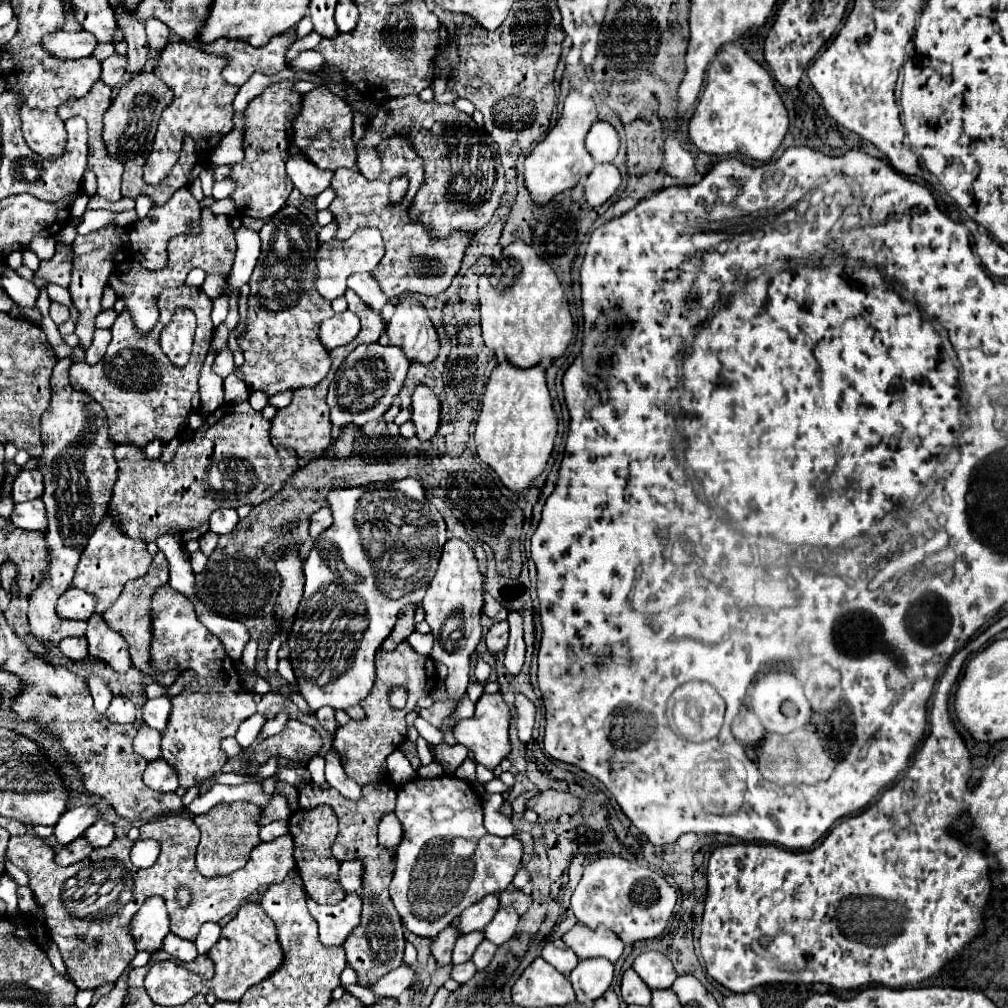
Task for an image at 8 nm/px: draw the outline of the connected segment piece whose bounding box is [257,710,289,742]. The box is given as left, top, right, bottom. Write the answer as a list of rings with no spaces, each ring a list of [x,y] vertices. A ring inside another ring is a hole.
[[[285,710],[281,716],[277,716],[275,720],[269,720],[269,722],[261,728],[257,740],[259,740],[259,742],[261,742],[261,740],[267,740],[267,738],[271,738],[273,734],[277,734],[279,730],[283,730],[283,726],[285,726],[287,720],[289,720],[289,718],[287,718],[287,710]]]

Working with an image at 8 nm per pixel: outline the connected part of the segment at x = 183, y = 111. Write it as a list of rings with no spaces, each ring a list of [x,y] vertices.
[[[185,42],[167,44],[167,48],[161,52],[155,76],[159,76],[175,92],[175,98],[173,104],[165,108],[159,120],[153,138],[153,150],[143,164],[147,184],[159,184],[169,174],[179,158],[179,148],[185,134],[193,136],[193,132],[215,132],[223,136],[233,130],[233,98],[237,94],[237,86],[229,86],[221,78],[223,68],[225,58],[209,56]]]

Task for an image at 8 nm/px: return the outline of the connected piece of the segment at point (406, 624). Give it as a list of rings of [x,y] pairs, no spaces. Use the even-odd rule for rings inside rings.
[[[399,610],[399,616],[397,616],[397,624],[393,628],[393,632],[389,634],[389,638],[383,642],[383,650],[395,650],[399,642],[407,640],[407,636],[413,632],[413,614],[407,614],[407,612],[401,612]]]

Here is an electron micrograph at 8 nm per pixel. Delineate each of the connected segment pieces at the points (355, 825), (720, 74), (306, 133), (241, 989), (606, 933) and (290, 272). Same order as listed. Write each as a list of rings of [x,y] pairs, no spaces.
[[[309,782],[299,792],[301,808],[309,810],[309,808],[315,808],[315,806],[327,804],[335,810],[337,820],[339,820],[339,834],[337,834],[335,844],[333,844],[333,856],[339,862],[359,860],[363,864],[361,924],[357,928],[353,928],[353,932],[349,934],[349,938],[343,944],[345,952],[347,952],[347,962],[357,972],[361,986],[375,982],[383,974],[401,966],[401,962],[403,962],[403,948],[405,948],[403,926],[401,926],[401,918],[399,918],[399,914],[397,914],[397,910],[395,910],[395,906],[389,898],[389,884],[391,884],[391,878],[393,878],[393,854],[395,852],[377,842],[377,824],[381,822],[381,818],[385,814],[395,812],[395,800],[397,800],[397,792],[387,782],[363,786],[363,794],[357,802],[343,798],[329,784],[315,786],[315,784]]]
[[[725,44],[707,70],[703,96],[689,120],[689,138],[697,150],[713,156],[745,154],[755,162],[767,162],[788,127],[788,112],[769,70],[751,60],[739,44]]]
[[[325,86],[303,96],[303,110],[293,124],[293,146],[303,152],[303,156],[321,170],[355,168],[355,142],[349,136],[349,106]]]
[[[247,902],[245,906],[241,906],[237,916],[229,924],[223,926],[221,938],[211,948],[209,958],[215,962],[215,976],[213,976],[215,988],[207,990],[205,988],[207,980],[199,980],[199,986],[197,986],[199,990],[195,990],[195,992],[197,994],[213,992],[217,998],[219,998],[219,994],[225,994],[225,998],[219,998],[219,1000],[239,1002],[241,996],[247,992],[247,988],[263,982],[265,978],[269,978],[271,974],[275,974],[279,970],[285,954],[277,940],[277,928],[275,928],[273,920],[265,914],[265,910],[257,902]]]
[[[575,924],[561,938],[581,960],[585,958],[607,958],[609,962],[617,962],[623,954],[625,944],[613,934],[609,928],[599,926],[597,930],[589,930],[587,926]]]
[[[285,206],[265,222],[265,226],[259,230],[259,238],[263,242],[261,246],[261,258],[257,260],[257,266],[249,278],[251,294],[249,294],[249,310],[247,310],[247,320],[245,320],[245,334],[237,338],[237,344],[245,356],[245,364],[241,366],[243,370],[243,382],[249,386],[249,390],[261,390],[271,398],[277,392],[285,390],[295,390],[303,386],[317,386],[329,372],[331,368],[331,358],[329,352],[317,342],[317,330],[321,320],[331,318],[335,312],[331,308],[331,302],[321,298],[313,286],[313,254],[317,252],[317,232],[313,224],[309,222],[307,216],[303,216],[297,208]]]

